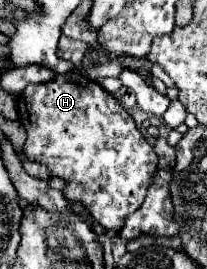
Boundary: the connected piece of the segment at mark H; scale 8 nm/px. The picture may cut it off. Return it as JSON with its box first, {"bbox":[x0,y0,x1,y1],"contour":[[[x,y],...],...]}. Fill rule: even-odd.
{"bbox":[17,70,157,230],"contour":[[[75,70],[57,74],[45,84],[29,84],[19,94],[17,106],[19,122],[27,132],[27,142],[23,146],[25,156],[45,164],[53,176],[59,176],[67,182],[63,194],[69,202],[81,202],[103,228],[119,230],[125,218],[143,204],[151,176],[157,170],[157,154],[137,130],[129,112],[111,92],[103,90],[97,82]]]}

